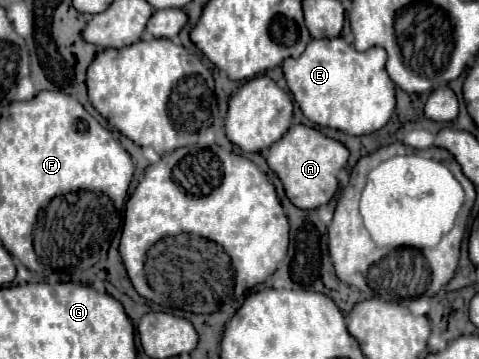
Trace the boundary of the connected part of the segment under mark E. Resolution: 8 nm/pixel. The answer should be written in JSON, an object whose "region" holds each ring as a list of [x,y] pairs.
{"region":[[[334,37],[334,39],[312,39],[306,51],[298,59],[294,57],[286,59],[282,63],[282,69],[284,69],[288,89],[292,91],[302,113],[312,123],[322,127],[334,127],[350,135],[366,135],[384,127],[394,113],[394,105],[396,105],[394,83],[388,77],[384,63],[386,63],[386,49],[372,47],[368,51],[356,51],[354,45],[346,43],[342,37]]]}

